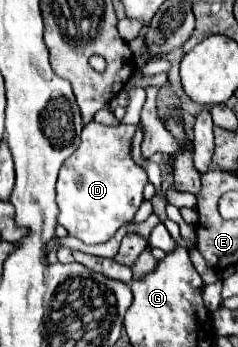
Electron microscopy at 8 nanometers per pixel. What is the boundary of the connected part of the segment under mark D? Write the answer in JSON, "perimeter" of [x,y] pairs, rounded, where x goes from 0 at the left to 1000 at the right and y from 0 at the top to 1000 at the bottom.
{"perimeter":[[[412,352],[361,357],[328,432],[252,490],[235,530],[235,582],[252,599],[244,646],[353,703],[454,697],[504,651],[563,634],[588,588],[605,582],[597,548],[622,507],[546,455],[546,409],[571,372],[567,360],[513,354],[492,363],[437,363]]]}

